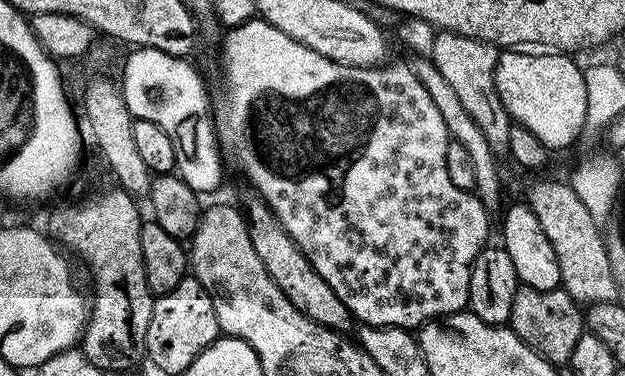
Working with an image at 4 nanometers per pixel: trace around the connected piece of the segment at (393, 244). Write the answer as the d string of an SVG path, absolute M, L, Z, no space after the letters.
M258 16L227 29L225 33L222 64L226 70L226 87L222 90L222 99L219 102L217 99L212 106L214 128L221 149L234 153L235 160L242 165L243 172L258 189L255 190L257 197L263 198L274 210L274 215L310 261L312 268L316 268L318 275L334 289L350 310L351 319L358 321L359 318L362 326L395 326L413 331L435 319L441 320L447 314L463 313L470 300L472 264L483 246L487 245L486 233L490 230L491 215L474 192L461 190L452 184L445 160L445 153L452 141L451 134L428 89L416 78L411 67L406 64L360 67L350 66L346 62L333 62Z

